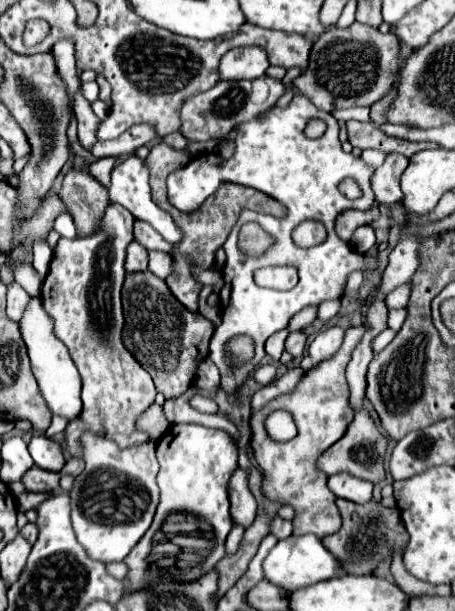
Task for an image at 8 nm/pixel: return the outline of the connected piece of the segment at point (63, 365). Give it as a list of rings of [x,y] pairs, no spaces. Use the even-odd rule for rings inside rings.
[[[35,296],[29,300],[23,318],[19,320],[23,342],[27,344],[27,354],[31,360],[31,370],[39,382],[39,388],[43,392],[43,398],[47,400],[47,406],[53,414],[61,414],[67,418],[77,418],[81,412],[81,376],[61,340],[53,336],[53,320],[49,320],[49,314],[45,308],[41,308],[41,298]]]

